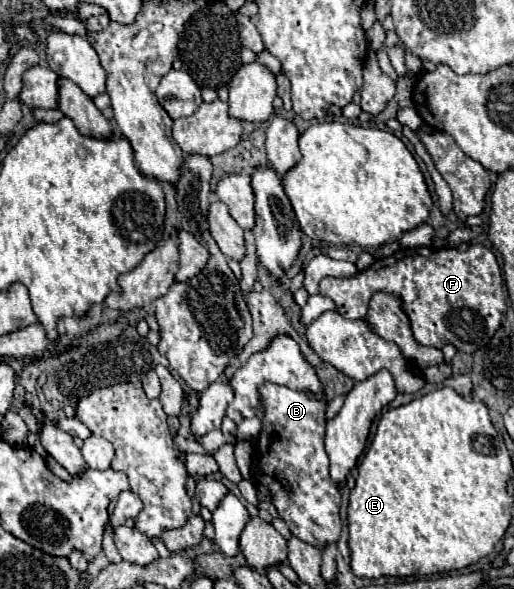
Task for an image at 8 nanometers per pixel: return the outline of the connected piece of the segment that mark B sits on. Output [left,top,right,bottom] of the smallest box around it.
[254,383,342,551]

